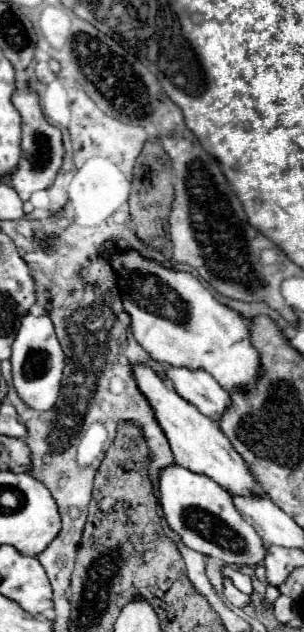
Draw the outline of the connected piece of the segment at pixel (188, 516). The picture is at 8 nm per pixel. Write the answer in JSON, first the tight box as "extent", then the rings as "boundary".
{"extent":[159,465,267,567],"boundary":[[[171,465],[159,475],[159,491],[165,519],[169,527],[181,535],[187,547],[237,567],[263,565],[267,555],[265,541],[235,509],[233,497],[213,479],[193,473],[181,465]]]}

